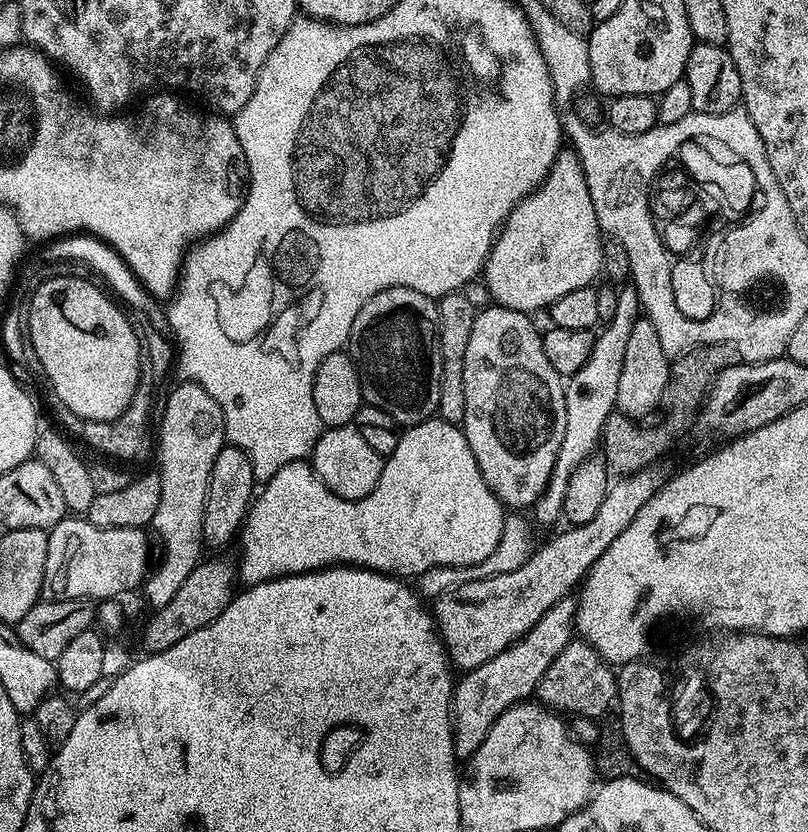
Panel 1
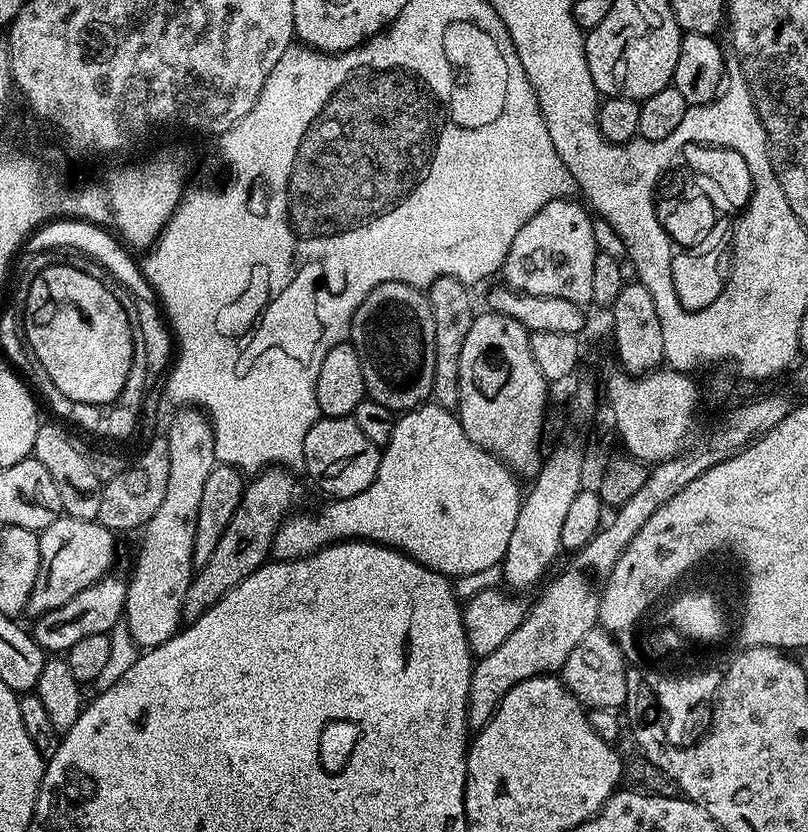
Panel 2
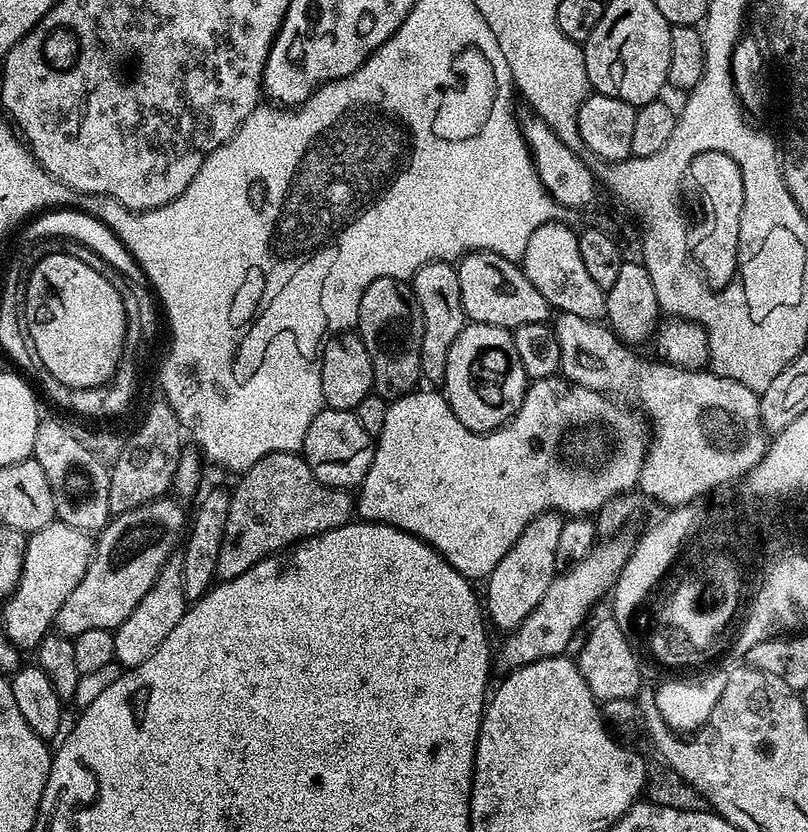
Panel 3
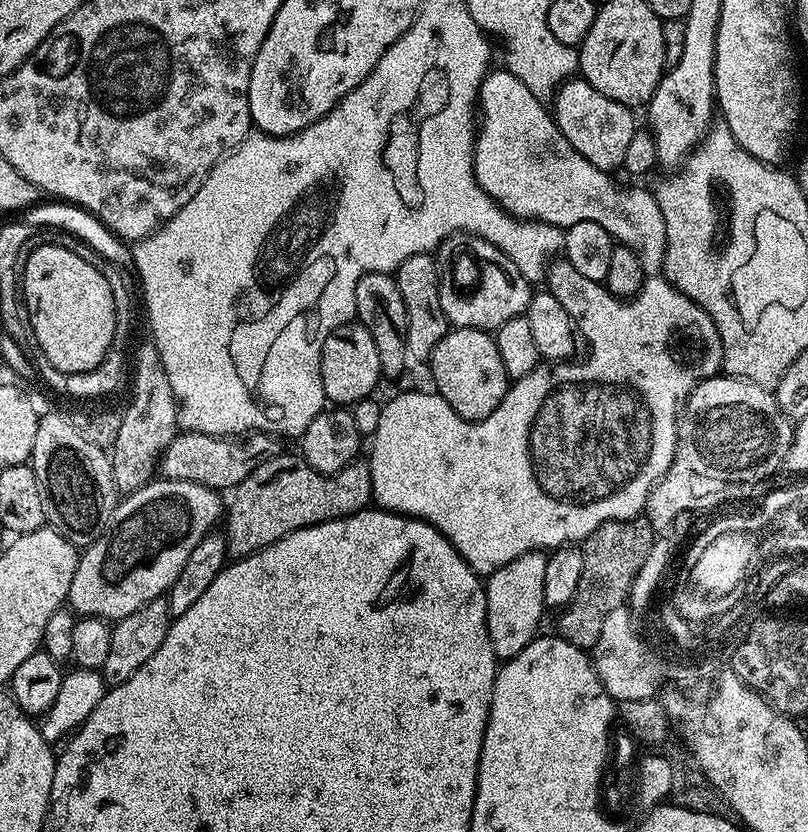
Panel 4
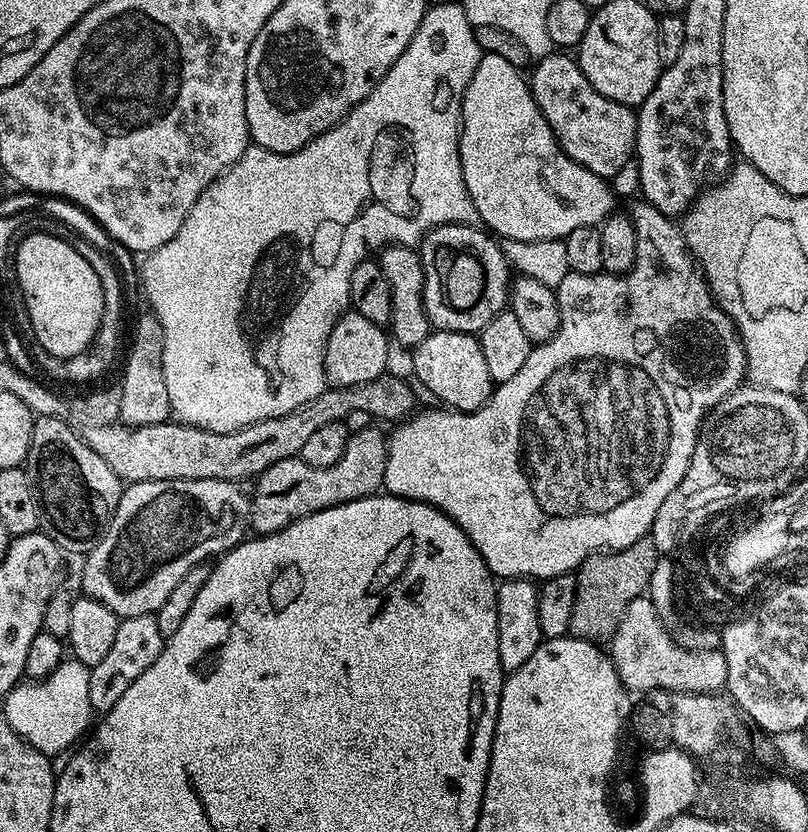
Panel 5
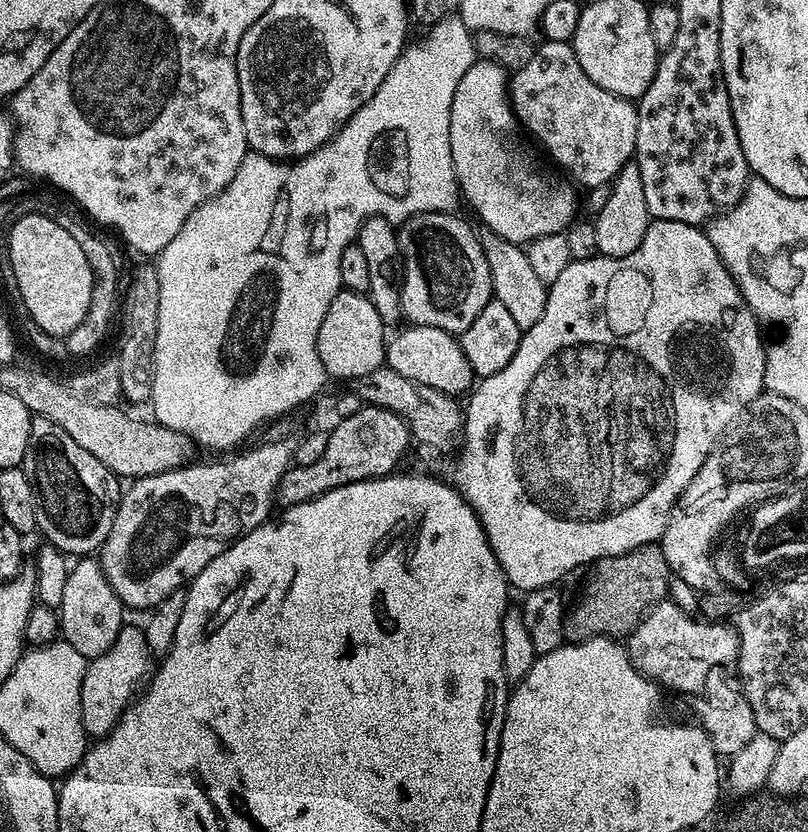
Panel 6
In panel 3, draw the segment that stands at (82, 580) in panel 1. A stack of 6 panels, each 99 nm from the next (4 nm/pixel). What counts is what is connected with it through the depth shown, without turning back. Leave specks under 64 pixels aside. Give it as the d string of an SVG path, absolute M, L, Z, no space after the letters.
M53 522L27 537L22 574L11 596L3 601L4 624L2 630L21 650L39 648L44 637L53 627L62 602L82 582L88 569L88 557L92 555L94 540L91 535L74 526Z

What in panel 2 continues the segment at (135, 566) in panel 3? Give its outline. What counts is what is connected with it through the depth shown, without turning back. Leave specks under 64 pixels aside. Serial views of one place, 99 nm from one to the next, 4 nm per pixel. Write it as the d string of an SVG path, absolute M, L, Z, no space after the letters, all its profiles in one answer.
M109 574L97 584L92 584L86 590L74 594L70 602L58 606L58 610L50 610L46 614L35 617L30 631L38 646L48 654L67 654L74 642L86 638L86 634L102 634L111 632L115 624L121 623L124 615L124 603L128 585L123 579L119 580L116 574Z

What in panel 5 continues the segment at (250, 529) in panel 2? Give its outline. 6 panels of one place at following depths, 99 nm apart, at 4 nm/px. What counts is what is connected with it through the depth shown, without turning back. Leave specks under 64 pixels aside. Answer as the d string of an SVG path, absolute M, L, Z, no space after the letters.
M369 426L351 433L341 456L332 465L319 468L291 456L282 462L274 462L274 466L261 472L251 485L253 488L250 488L251 531L268 536L271 532L280 532L295 520L301 520L312 512L377 495L384 487L388 436L376 428L379 427Z

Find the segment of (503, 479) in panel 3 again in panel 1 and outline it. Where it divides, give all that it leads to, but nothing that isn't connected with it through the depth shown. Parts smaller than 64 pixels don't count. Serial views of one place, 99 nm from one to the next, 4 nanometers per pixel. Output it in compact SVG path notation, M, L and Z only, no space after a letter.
M433 418L405 427L400 434L398 446L394 446L392 455L384 460L384 469L378 484L371 490L370 494L361 500L348 501L332 493L323 481L316 476L311 463L307 459L295 460L278 474L274 474L270 479L263 481L258 495L253 499L252 506L244 517L244 523L240 525L238 533L238 545L240 544L240 560L238 559L238 576L241 581L245 580L245 585L261 584L267 580L277 580L279 576L299 576L302 572L316 572L319 568L330 568L336 565L355 566L358 568L369 568L375 572L382 572L397 578L419 578L423 572L429 572L431 568L469 568L475 564L486 562L490 554L498 546L498 538L502 538L504 529L504 517L506 515L505 505L492 493L486 478L482 478L482 470L478 470L478 462L466 442L463 431L457 425L448 423L447 420Z

